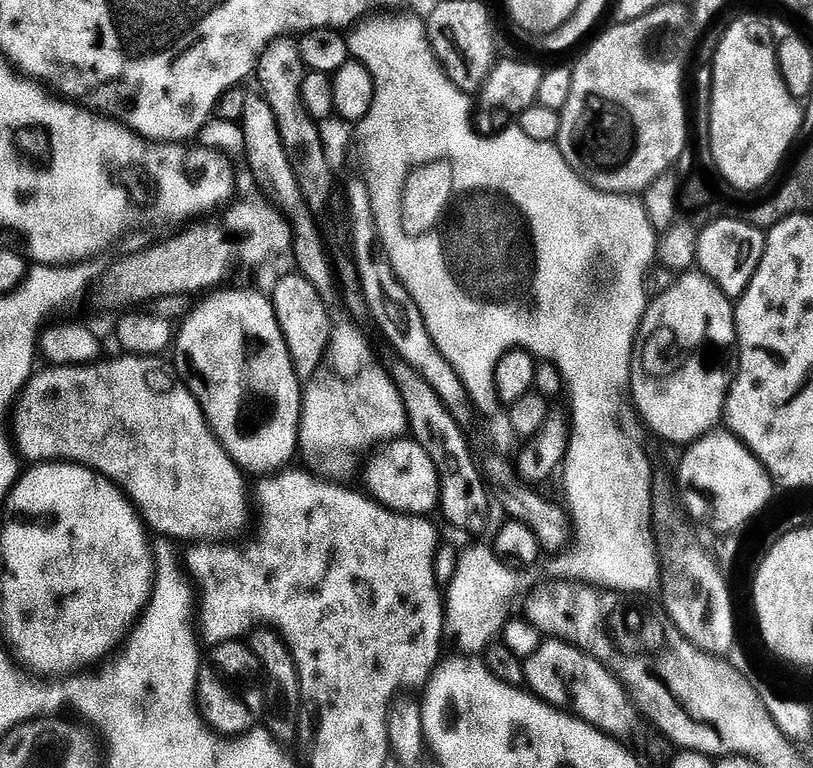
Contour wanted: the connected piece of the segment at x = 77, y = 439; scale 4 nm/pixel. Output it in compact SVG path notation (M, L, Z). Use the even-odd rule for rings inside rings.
M121 354L115 358L104 359L76 367L48 366L45 367L45 372L37 371L33 375L32 379L24 385L23 392L20 393L15 401L14 411L10 416L10 436L14 441L16 452L25 461L28 459L27 463L32 466L49 462L81 464L83 468L89 468L91 472L97 472L99 476L105 476L108 481L115 484L135 504L136 510L140 513L145 525L153 533L155 533L154 531L160 532L156 534L164 538L175 538L177 541L179 541L178 539L188 540L187 542L196 542L201 538L220 538L223 537L220 536L223 532L232 532L235 530L236 524L244 523L247 512L250 512L250 488L244 485L245 473L239 464L235 464L232 461L228 451L220 445L219 438L212 433L208 420L204 413L200 411L199 402L185 388L183 380L176 375L169 365L167 368L163 364L165 362L163 359L155 356L129 356Z

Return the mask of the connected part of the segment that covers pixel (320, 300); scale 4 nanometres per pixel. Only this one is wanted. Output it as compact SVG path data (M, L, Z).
M293 274L293 276L284 276L277 282L276 289L270 292L270 299L276 311L278 326L286 338L286 346L296 376L301 382L315 381L316 371L323 364L325 367L334 327L334 319L332 320L327 306L324 305L325 297L305 276Z

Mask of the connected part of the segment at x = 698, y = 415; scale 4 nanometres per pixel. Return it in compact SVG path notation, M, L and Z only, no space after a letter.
M699 271L681 275L660 297L649 303L644 321L636 338L632 357L630 400L636 403L636 412L648 423L656 436L672 444L687 446L708 435L721 423L724 403L734 375L736 347L736 313L733 301L713 280Z

